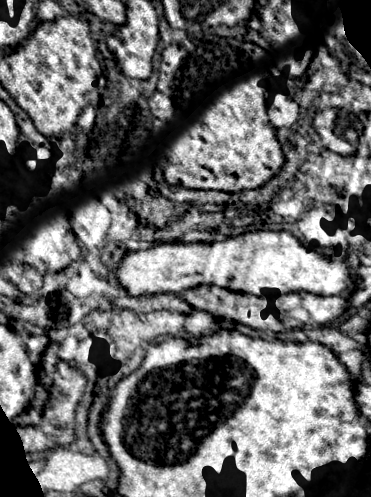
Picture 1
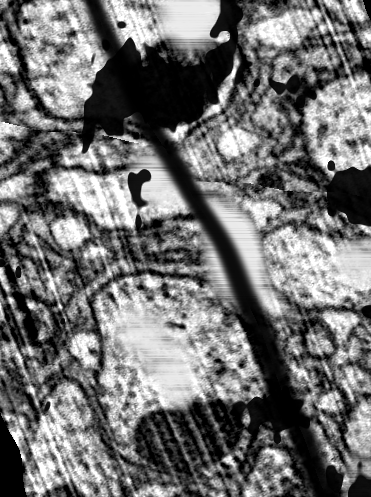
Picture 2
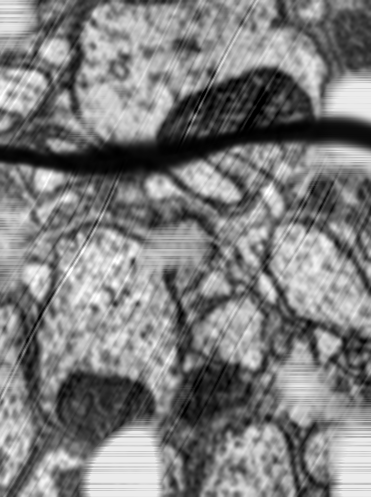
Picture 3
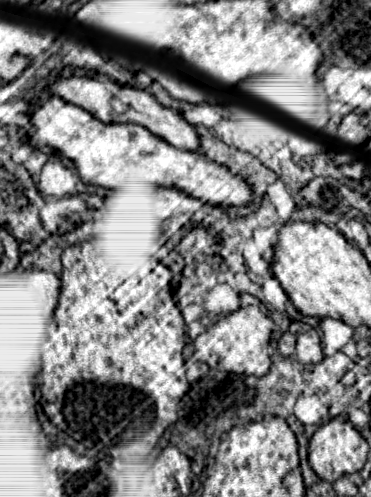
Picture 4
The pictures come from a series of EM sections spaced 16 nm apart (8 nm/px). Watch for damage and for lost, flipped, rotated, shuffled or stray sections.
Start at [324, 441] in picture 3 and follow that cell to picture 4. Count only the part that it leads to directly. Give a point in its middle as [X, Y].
[337, 450]

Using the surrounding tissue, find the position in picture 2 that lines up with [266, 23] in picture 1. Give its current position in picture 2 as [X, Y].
[117, 482]

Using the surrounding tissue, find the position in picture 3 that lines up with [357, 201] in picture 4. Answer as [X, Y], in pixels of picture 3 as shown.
[348, 197]

